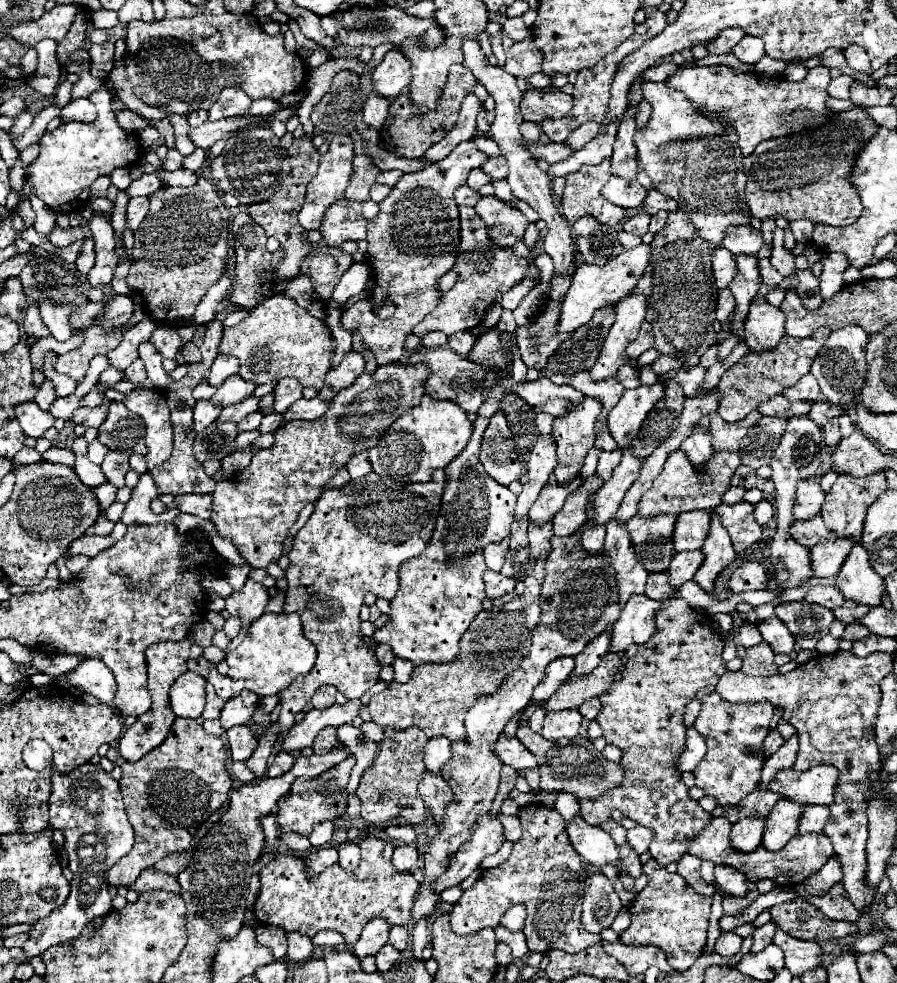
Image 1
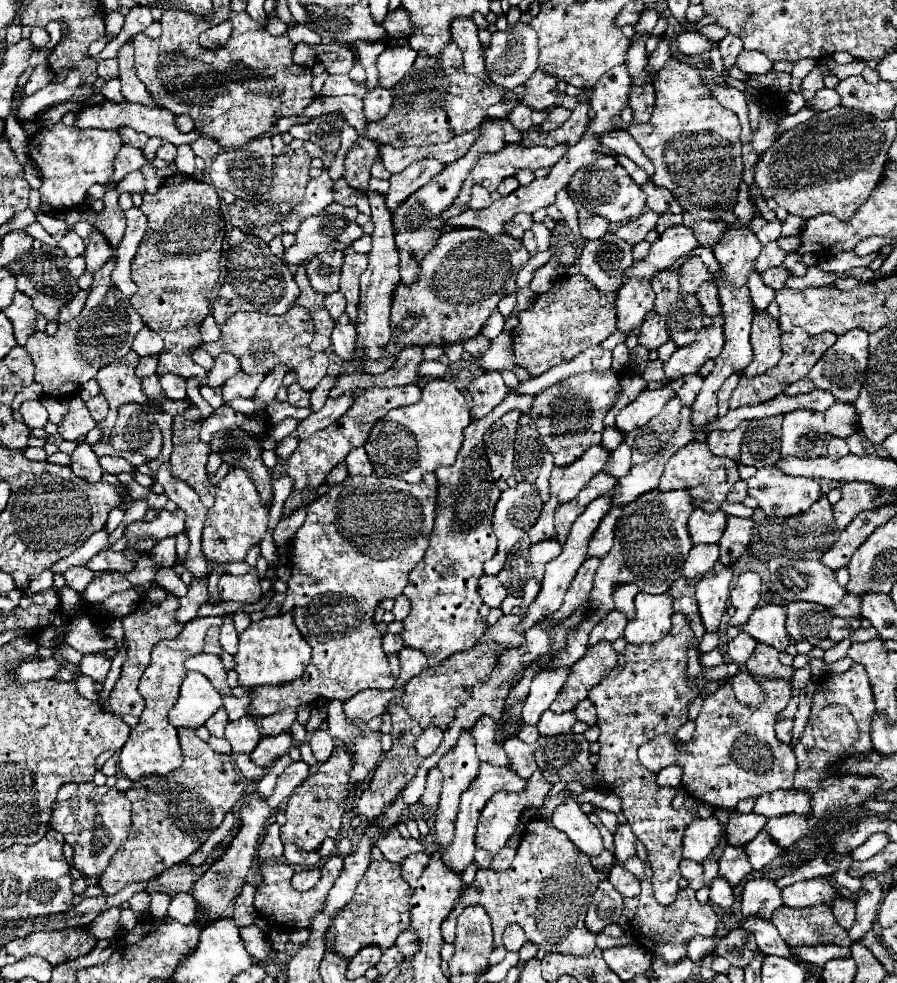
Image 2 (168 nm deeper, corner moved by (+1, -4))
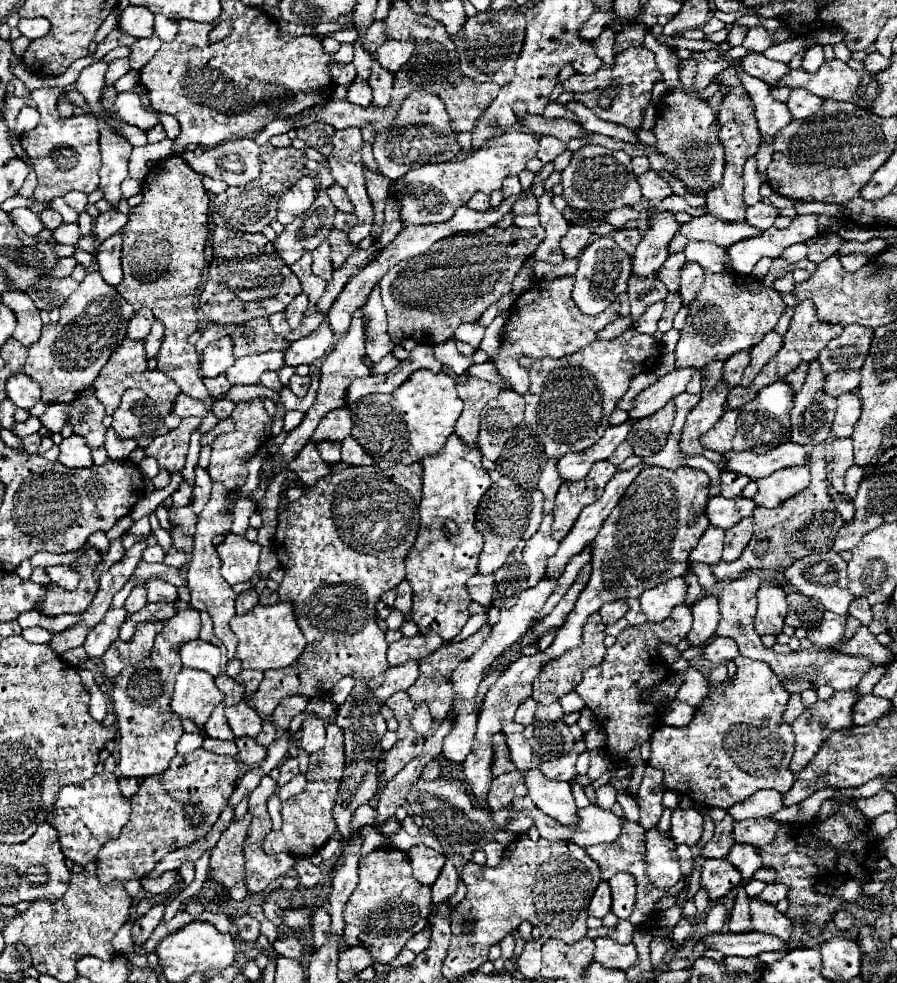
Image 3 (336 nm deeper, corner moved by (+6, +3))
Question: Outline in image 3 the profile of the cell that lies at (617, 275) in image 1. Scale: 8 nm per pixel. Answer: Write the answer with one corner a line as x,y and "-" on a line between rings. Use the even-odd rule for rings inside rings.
712,215
694,217
692,221
684,223
680,231
674,235
670,243
670,253
680,253
690,241
712,241
720,247
730,247
738,241
758,237
762,235
762,229
754,229
746,221
722,221

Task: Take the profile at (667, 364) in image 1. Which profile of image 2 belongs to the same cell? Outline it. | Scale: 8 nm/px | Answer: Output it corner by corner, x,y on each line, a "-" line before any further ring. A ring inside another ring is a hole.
723,314
713,318
711,326
699,332
699,340
689,346
677,348
667,362
663,362
663,372
669,380
683,378
687,374
697,374
699,368
709,360
717,358
723,350

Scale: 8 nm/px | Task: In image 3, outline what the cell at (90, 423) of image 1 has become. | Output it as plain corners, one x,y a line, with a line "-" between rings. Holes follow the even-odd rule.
50,405
48,409
46,409
46,413
44,415
40,415
40,421
42,421
42,425
48,429
48,431
52,431
52,433
56,433
56,431
60,431
64,425
66,425
66,409
68,405

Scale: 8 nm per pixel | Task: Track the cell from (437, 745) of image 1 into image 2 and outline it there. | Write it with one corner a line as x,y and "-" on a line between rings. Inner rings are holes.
429,726
429,728
425,728
423,734
417,738
415,750
417,750
421,756
431,756
431,752
435,752
441,742
443,742
443,730
439,730
439,728
435,728
435,726

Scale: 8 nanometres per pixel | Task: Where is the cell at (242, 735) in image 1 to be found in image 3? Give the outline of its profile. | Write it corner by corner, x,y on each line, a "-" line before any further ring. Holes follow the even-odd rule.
240,701
238,705
226,707
226,719
236,737
256,737
262,729
260,715
244,701

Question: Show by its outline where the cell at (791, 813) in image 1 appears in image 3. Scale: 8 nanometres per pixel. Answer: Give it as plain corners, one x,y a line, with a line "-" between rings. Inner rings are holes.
732,845
732,849
726,855
726,861
730,861
730,865
734,865
740,871
742,879
752,877
752,873
762,867
758,849
752,845

